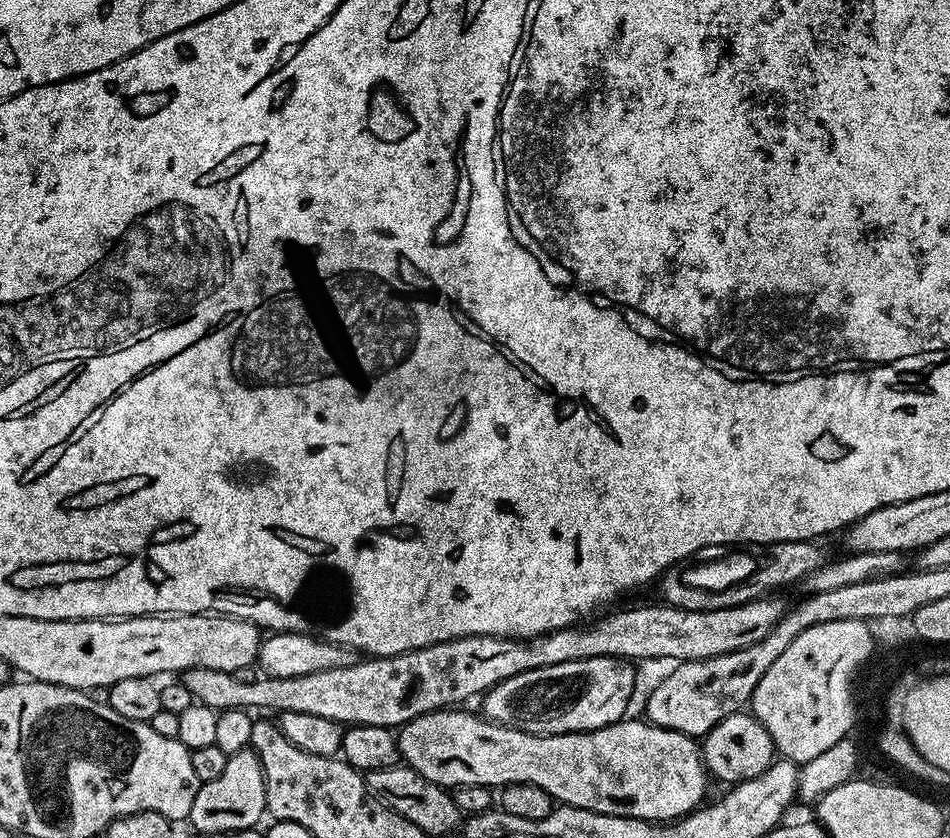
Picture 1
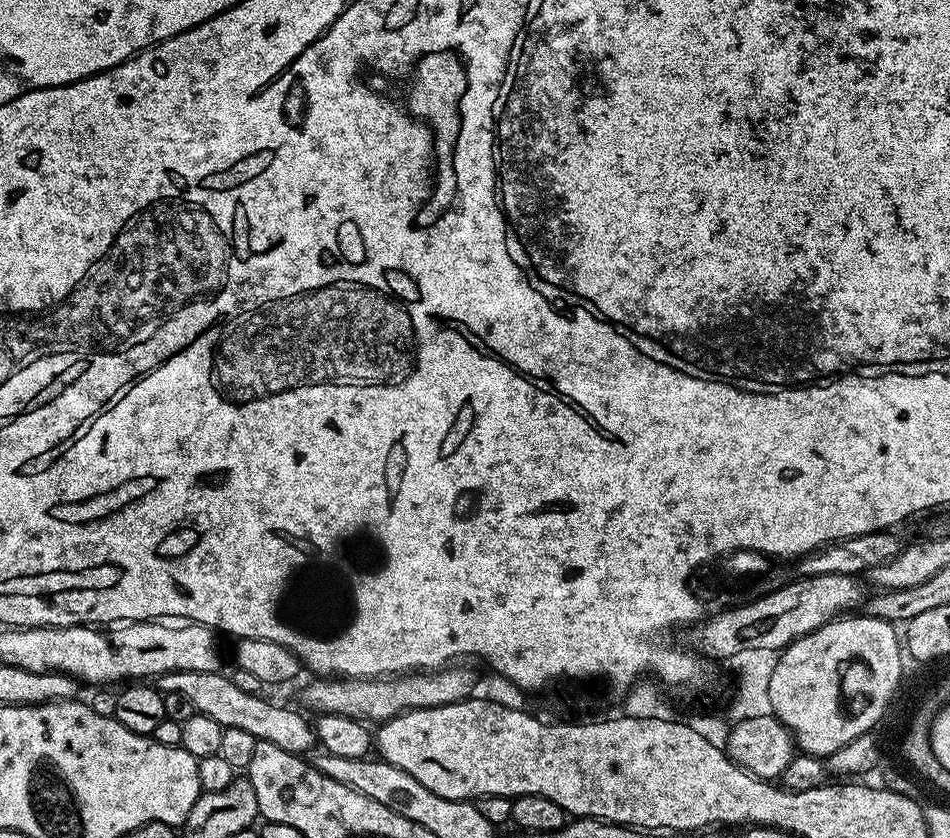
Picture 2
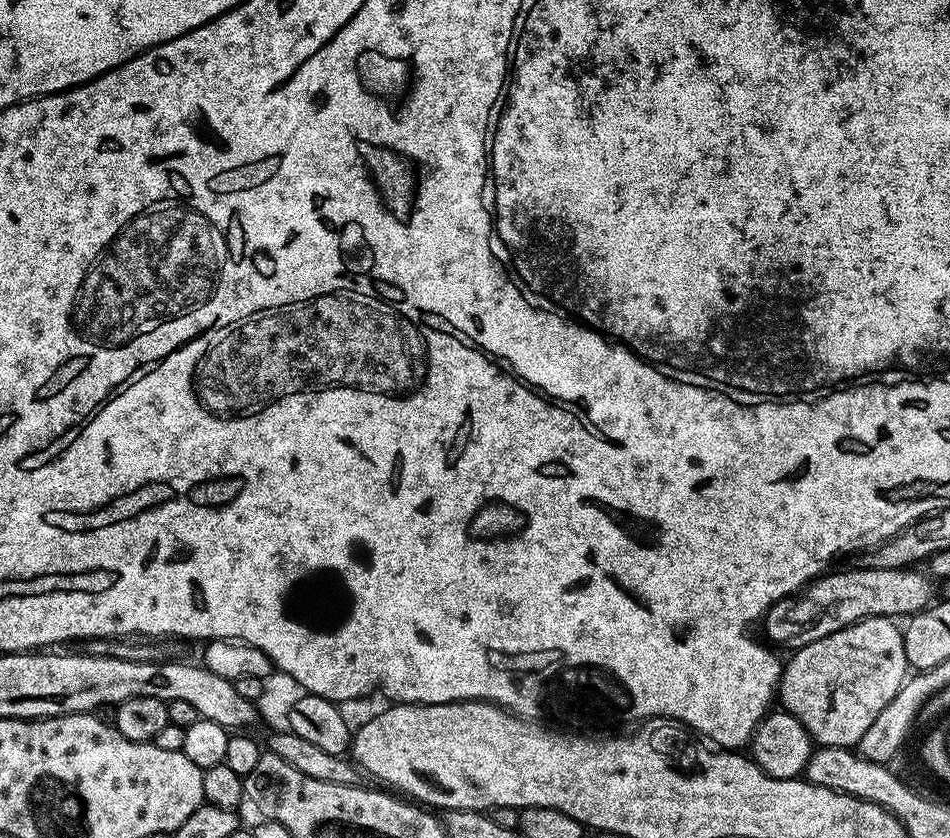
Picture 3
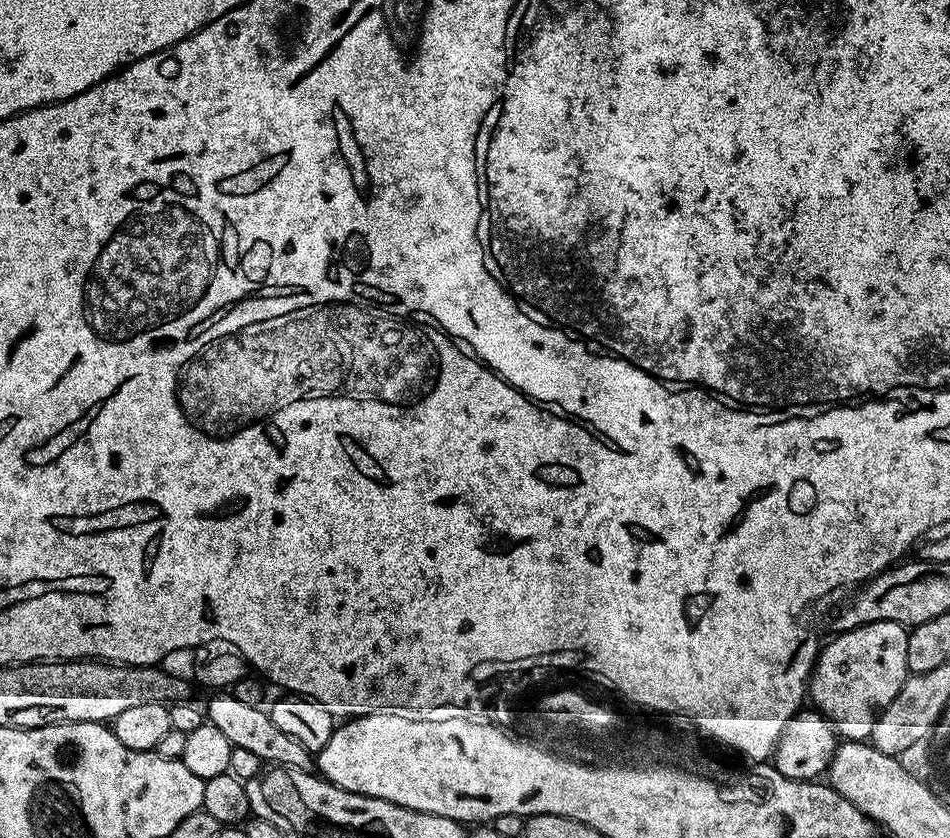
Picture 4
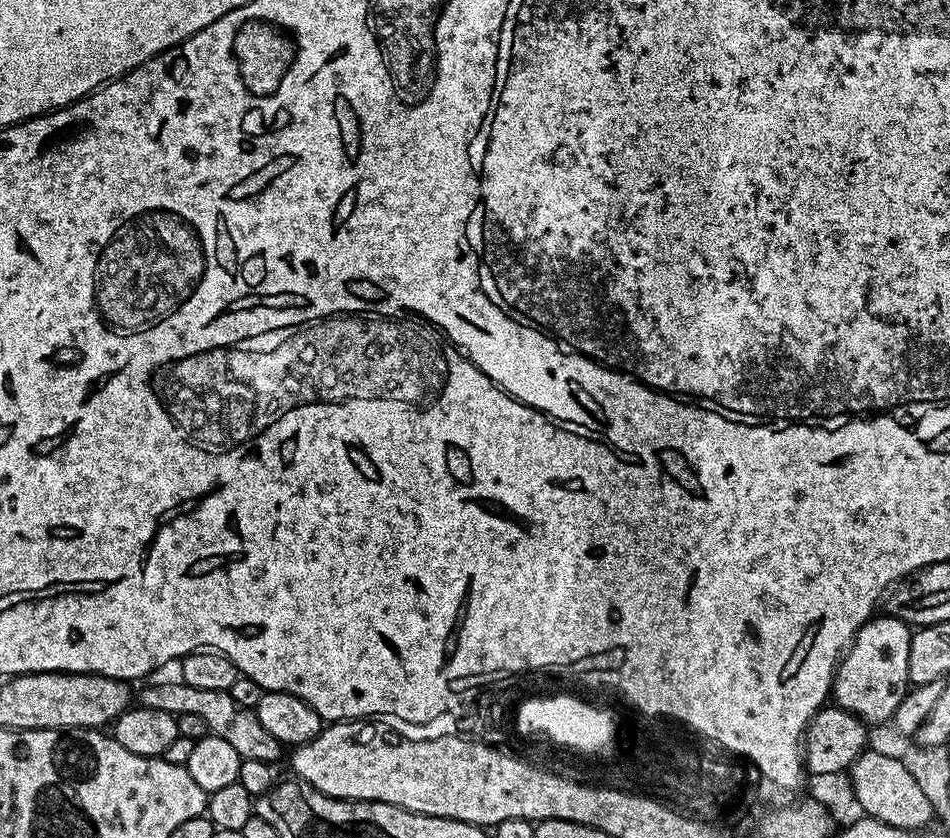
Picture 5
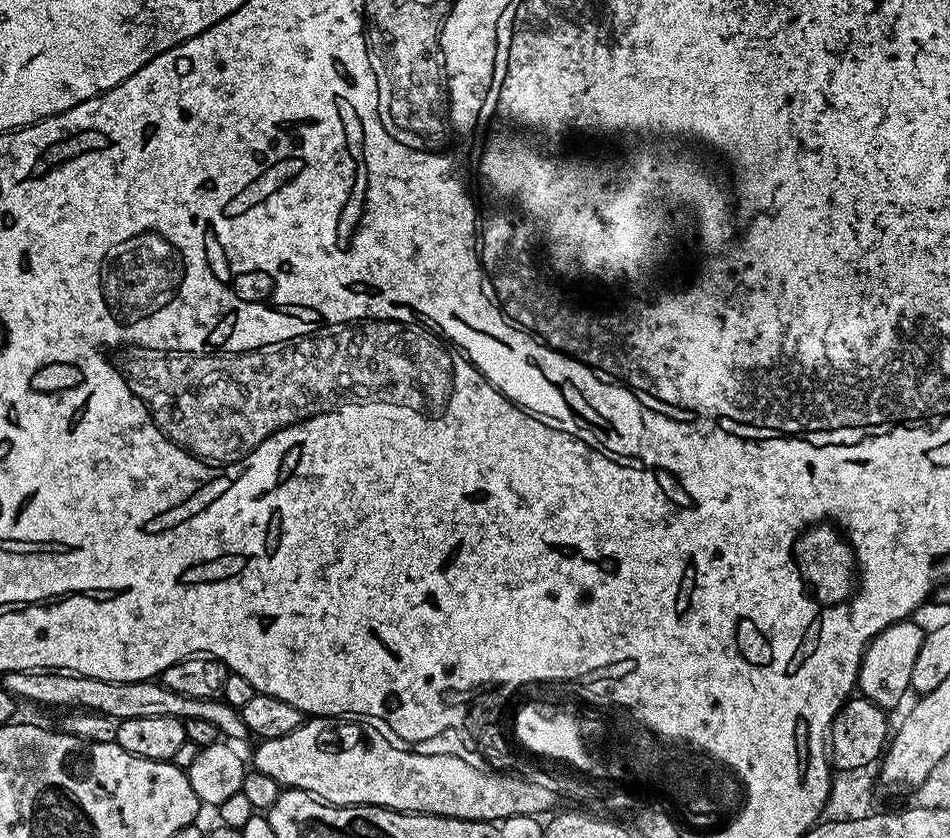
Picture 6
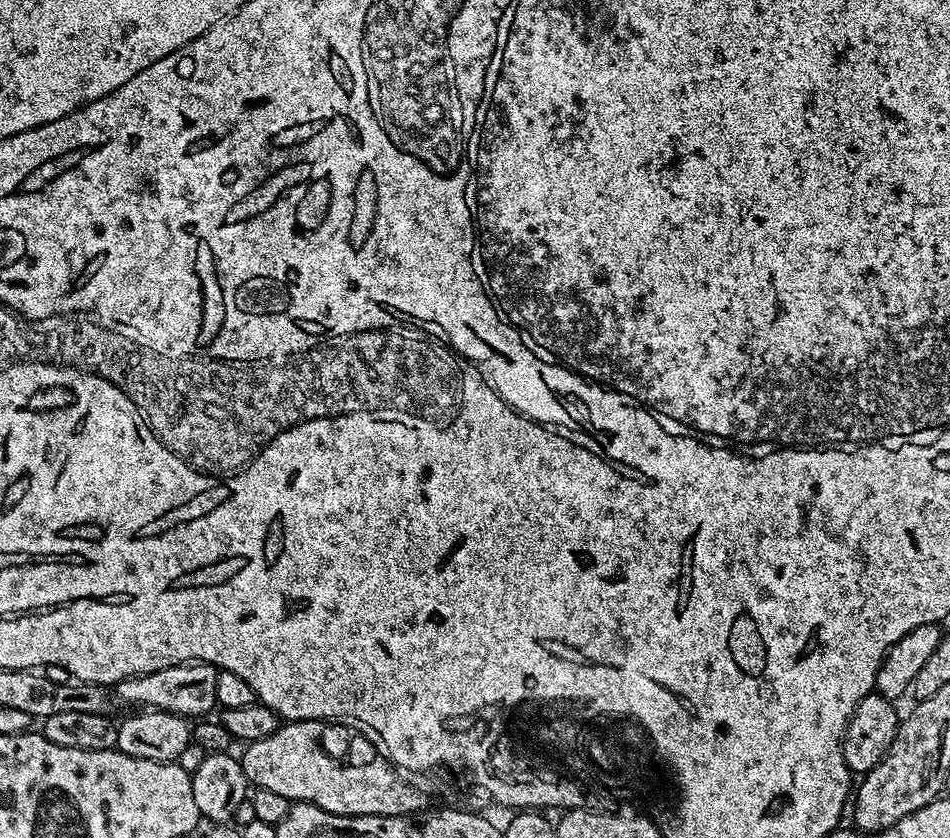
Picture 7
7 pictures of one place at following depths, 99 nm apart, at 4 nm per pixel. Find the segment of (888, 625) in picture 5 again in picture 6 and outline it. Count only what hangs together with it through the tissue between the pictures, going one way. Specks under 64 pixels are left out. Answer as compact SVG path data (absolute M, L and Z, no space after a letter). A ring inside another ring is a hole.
M915 619L899 620L896 624L891 624L882 634L878 634L868 644L868 649L864 651L864 657L860 663L860 678L858 681L859 695L873 700L879 708L893 710L904 700L904 695L909 695L912 683L910 673L914 671L914 662L918 658L918 650L922 650L922 642L926 631L925 625L915 624Z

